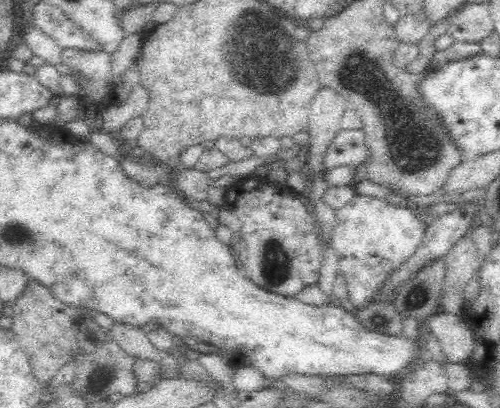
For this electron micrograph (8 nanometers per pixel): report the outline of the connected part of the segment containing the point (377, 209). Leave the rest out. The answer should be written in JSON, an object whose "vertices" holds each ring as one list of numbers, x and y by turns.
{"vertices":[[356,193,354,198,338,210,335,210,335,225,332,233,331,248,336,255,336,266,344,275,347,282,350,300,358,307,368,303,371,299,379,296,379,291,387,288,392,275,421,246,428,223,422,220,420,214,414,213,414,207,410,204,394,204,386,196,370,196,369,194]]}

